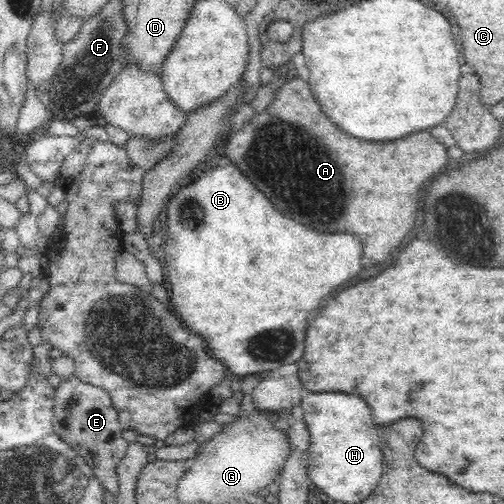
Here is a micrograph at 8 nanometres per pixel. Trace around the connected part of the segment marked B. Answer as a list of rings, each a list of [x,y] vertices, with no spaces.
[[[236,165],[214,166],[201,177],[177,186],[166,202],[163,217],[163,230],[168,237],[164,252],[171,304],[184,324],[200,334],[214,356],[238,376],[264,370],[274,375],[284,364],[298,362],[304,356],[308,312],[318,306],[330,288],[336,290],[362,270],[362,244],[356,236],[342,232],[322,234],[278,216],[268,198],[252,186]]]

